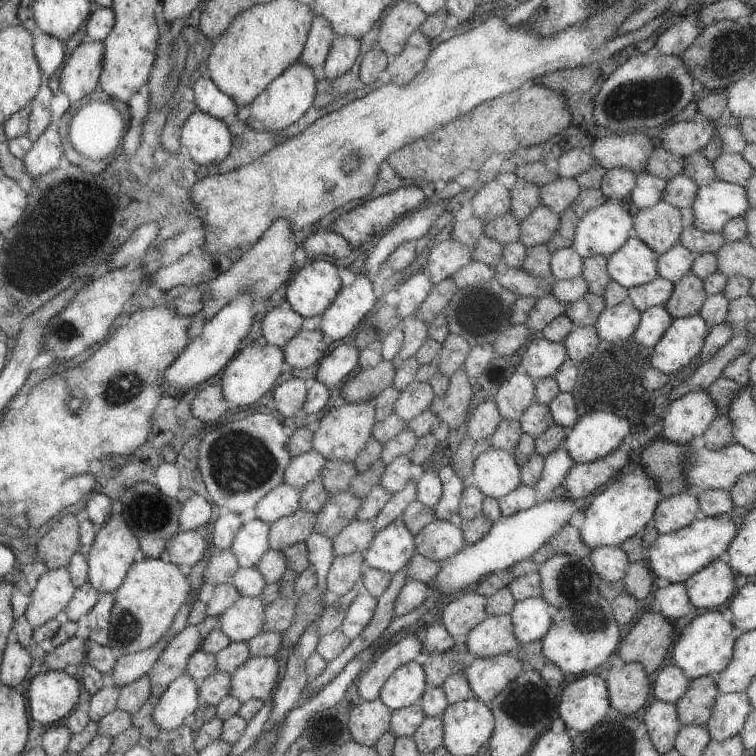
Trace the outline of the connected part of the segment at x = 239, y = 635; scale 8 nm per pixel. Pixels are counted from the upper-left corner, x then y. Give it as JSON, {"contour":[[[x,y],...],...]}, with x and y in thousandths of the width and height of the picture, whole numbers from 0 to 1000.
{"contour":[[[316,790],[290,815],[290,833],[304,849],[325,849],[347,835],[348,807],[341,790]]]}

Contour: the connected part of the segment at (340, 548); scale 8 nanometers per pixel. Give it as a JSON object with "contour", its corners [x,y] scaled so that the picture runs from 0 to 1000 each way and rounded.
{"contour":[[[467,687],[451,700],[451,704],[443,712],[438,713],[440,734],[455,735],[456,733],[481,730],[488,724],[491,714],[493,714],[495,706],[491,687]]]}

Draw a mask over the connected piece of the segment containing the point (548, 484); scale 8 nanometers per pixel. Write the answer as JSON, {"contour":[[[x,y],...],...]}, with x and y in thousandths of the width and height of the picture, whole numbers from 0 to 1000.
{"contour":[[[742,582],[739,590],[720,604],[713,635],[704,644],[706,651],[710,651],[710,656],[729,653],[742,639],[742,635],[745,635],[758,614],[758,608],[750,602],[745,591],[745,582]]]}

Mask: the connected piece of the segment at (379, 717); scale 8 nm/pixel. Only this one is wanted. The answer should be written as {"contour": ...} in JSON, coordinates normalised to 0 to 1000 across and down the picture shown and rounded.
{"contour":[[[499,922],[468,934],[462,942],[458,958],[464,980],[495,988],[499,979],[515,967],[517,942]]]}

